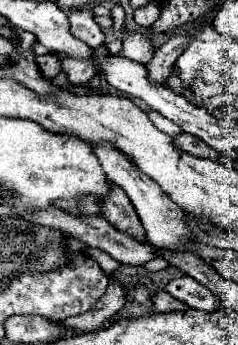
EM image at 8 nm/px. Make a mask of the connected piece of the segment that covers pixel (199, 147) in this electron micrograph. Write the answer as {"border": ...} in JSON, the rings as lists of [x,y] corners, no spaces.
{"border":[[[180,133],[180,135],[176,135],[176,137],[172,137],[174,141],[172,143],[176,143],[176,147],[180,147],[182,151],[186,151],[186,153],[192,153],[192,155],[196,155],[196,157],[212,157],[214,161],[218,161],[220,159],[220,153],[216,151],[216,149],[210,149],[210,147],[206,147],[204,143],[200,143],[200,139],[196,139],[194,135],[188,135],[188,133]]]}

